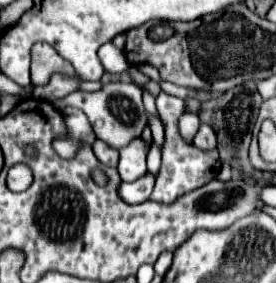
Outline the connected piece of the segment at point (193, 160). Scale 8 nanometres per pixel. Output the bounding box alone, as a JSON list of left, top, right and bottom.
[149,92,221,204]

